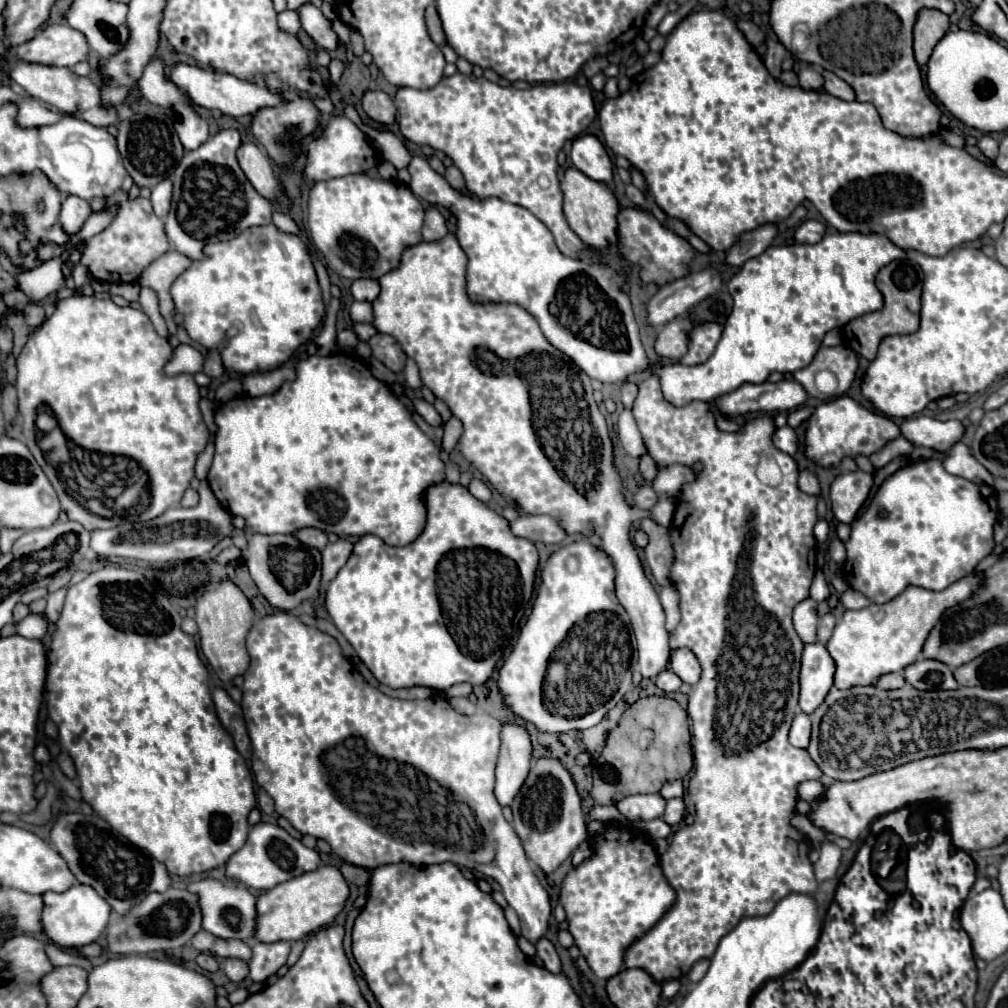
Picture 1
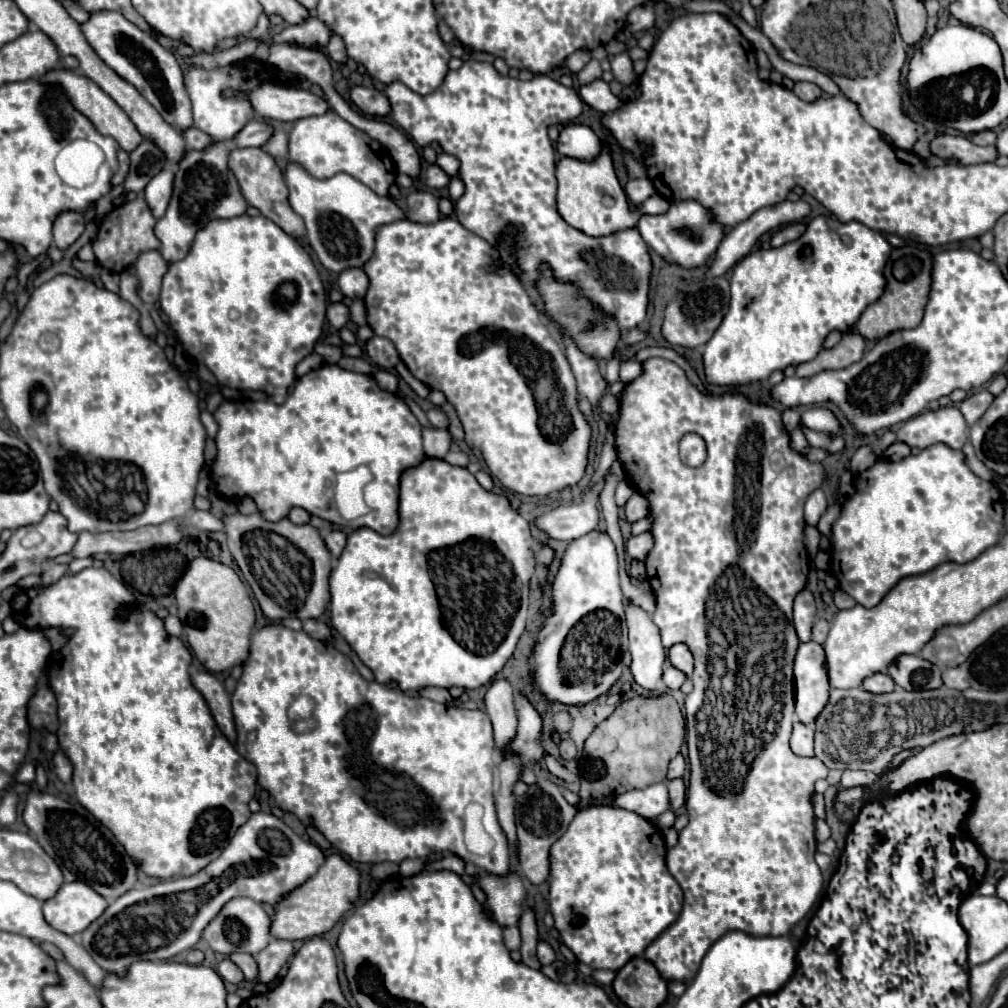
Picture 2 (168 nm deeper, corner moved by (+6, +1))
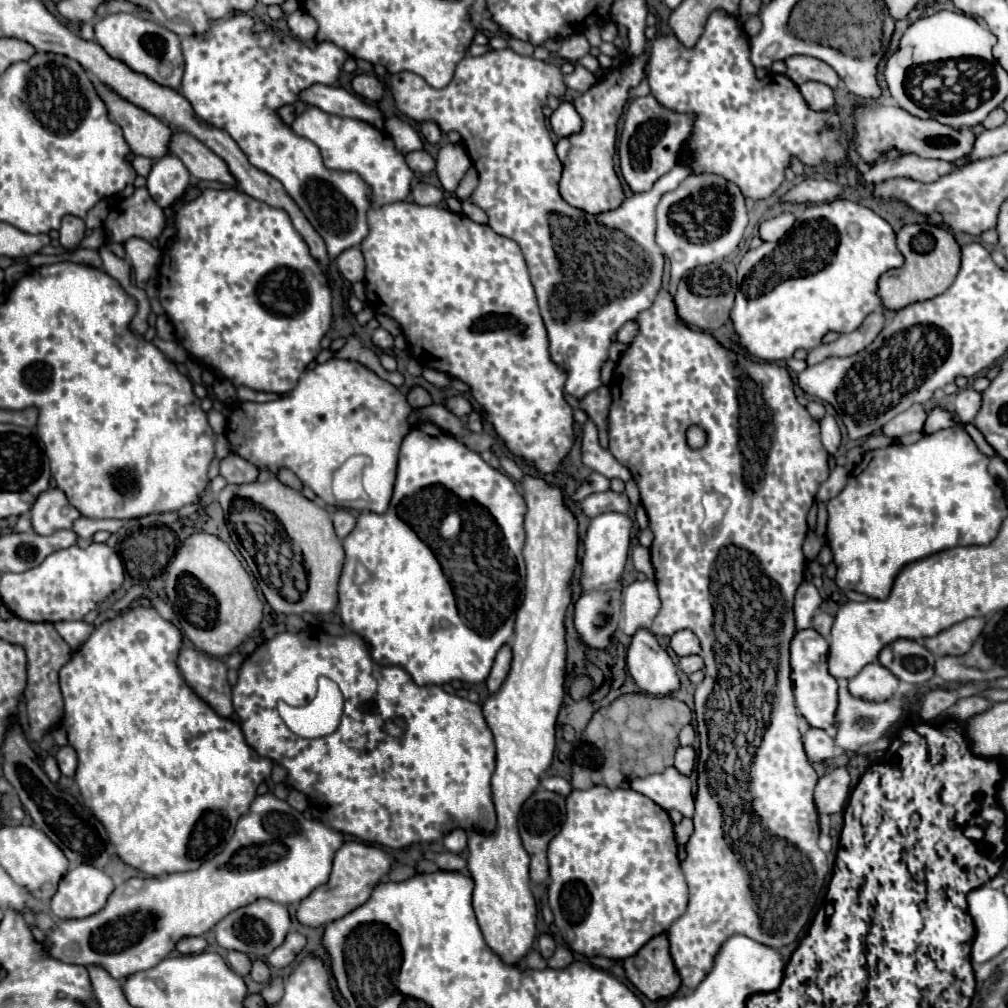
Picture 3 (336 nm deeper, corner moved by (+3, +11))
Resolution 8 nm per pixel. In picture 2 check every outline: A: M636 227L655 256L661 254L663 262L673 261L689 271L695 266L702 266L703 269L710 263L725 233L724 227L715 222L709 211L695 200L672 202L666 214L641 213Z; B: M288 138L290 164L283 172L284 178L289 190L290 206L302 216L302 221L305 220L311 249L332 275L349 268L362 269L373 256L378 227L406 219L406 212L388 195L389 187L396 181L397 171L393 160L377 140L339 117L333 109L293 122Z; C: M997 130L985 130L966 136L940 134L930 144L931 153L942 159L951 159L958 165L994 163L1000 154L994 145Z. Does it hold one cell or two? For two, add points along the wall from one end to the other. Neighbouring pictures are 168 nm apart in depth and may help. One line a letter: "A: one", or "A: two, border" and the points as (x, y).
A: one
B: two, border (290, 163), (298, 163), (318, 178), (348, 173), (375, 192), (387, 195)
C: two, border (969, 136), (978, 145), (993, 145)

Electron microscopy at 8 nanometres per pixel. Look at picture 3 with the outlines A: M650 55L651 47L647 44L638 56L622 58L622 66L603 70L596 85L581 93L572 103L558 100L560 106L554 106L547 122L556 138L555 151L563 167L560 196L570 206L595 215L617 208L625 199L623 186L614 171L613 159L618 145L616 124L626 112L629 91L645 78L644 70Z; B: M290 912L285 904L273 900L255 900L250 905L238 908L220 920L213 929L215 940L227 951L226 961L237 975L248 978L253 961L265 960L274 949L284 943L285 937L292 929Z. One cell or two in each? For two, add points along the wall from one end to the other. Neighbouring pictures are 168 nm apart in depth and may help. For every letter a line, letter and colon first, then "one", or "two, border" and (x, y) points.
A: two, border (572, 103), (575, 111), (581, 118), (581, 127), (574, 133), (556, 139)
B: two, border (227, 951), (243, 951), (253, 960)

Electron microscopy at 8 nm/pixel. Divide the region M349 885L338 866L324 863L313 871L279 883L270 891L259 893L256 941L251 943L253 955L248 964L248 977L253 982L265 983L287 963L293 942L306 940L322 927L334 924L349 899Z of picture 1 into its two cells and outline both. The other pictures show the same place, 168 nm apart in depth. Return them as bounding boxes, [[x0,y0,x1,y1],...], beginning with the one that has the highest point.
[[256,864,349,943],[248,940,292,983]]

